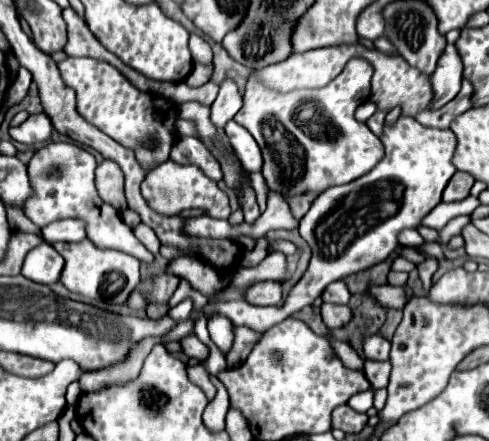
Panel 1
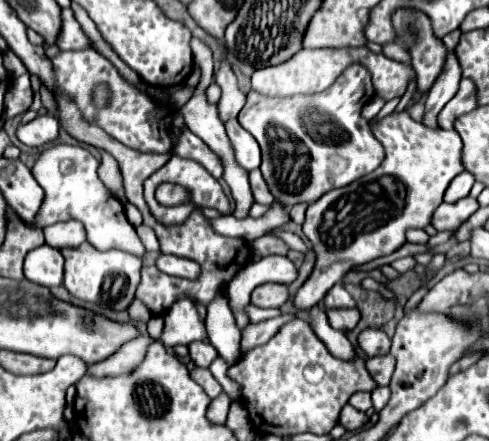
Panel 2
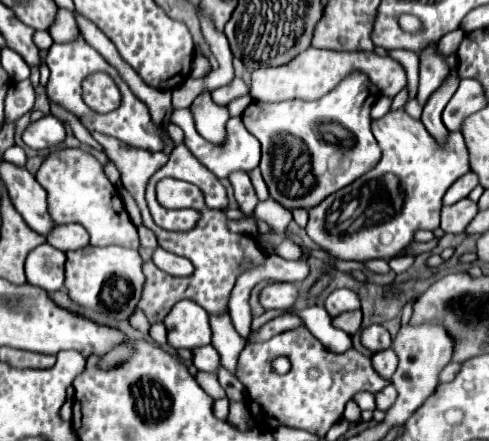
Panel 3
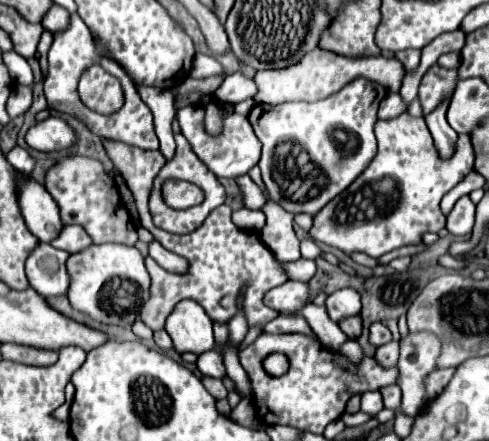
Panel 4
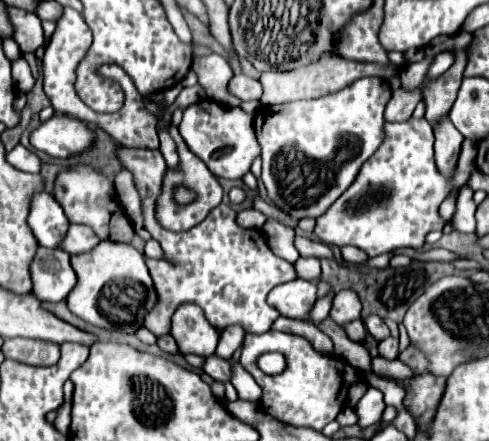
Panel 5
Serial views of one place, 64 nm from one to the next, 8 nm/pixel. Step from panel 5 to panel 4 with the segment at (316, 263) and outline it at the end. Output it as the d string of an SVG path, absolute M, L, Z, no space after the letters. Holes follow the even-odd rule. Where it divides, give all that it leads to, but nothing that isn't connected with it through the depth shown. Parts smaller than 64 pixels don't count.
M300 258L296 262L288 262L288 264L284 264L284 268L288 268L288 276L292 280L300 280L300 282L308 282L316 274L316 262L306 260L306 258Z

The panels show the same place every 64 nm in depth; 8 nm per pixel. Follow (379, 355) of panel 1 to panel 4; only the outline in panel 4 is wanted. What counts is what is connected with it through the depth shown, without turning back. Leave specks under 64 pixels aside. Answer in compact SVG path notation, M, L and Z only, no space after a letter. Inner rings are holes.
M374 322L374 324L370 326L370 342L372 342L374 346L386 344L390 338L392 338L392 334L390 334L390 330L388 330L382 322Z

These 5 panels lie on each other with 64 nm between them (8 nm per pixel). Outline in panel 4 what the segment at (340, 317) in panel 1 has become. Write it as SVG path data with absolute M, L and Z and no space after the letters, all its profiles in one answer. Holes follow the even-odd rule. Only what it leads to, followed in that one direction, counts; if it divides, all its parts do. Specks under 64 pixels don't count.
M350 316L348 320L342 320L338 326L340 326L340 330L342 330L350 340L356 340L356 338L362 334L362 320L360 320L360 316Z

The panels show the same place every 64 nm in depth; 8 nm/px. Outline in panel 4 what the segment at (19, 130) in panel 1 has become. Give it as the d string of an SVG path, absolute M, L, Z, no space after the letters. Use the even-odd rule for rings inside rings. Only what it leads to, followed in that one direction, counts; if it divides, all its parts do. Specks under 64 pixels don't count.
M50 116L28 130L26 142L34 150L60 152L60 150L70 150L78 142L78 136L66 120L62 120L60 116Z

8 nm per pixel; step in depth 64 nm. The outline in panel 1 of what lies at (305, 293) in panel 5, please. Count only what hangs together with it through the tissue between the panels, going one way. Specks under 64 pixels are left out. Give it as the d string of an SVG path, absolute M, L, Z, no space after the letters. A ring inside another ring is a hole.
M258 282L246 292L246 302L254 306L280 306L282 304L282 284Z

